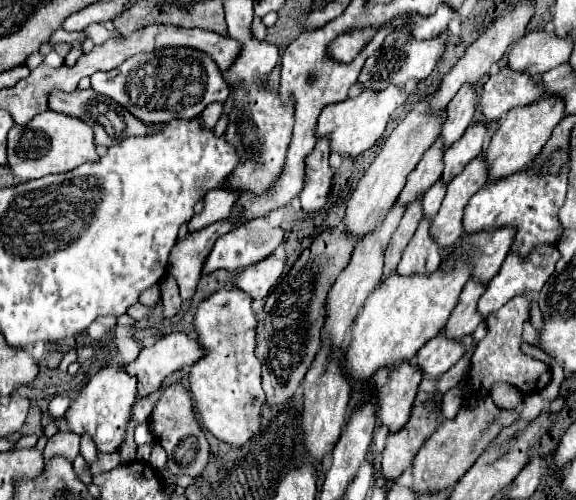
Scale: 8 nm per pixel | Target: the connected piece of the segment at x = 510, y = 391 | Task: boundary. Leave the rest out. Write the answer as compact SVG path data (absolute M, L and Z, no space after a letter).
M495 384L491 394L495 396L495 404L499 408L517 408L523 402L523 394L519 390L515 390L511 384Z

